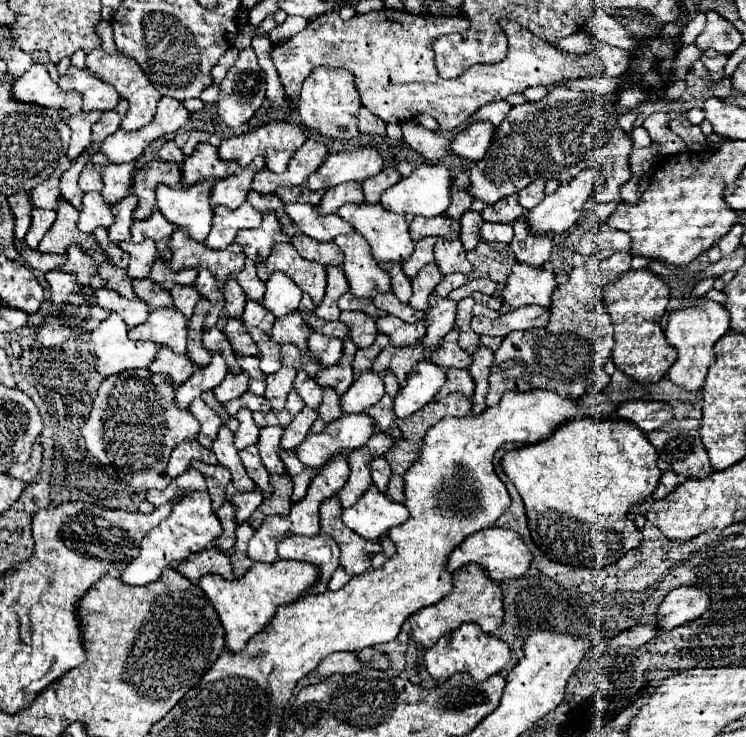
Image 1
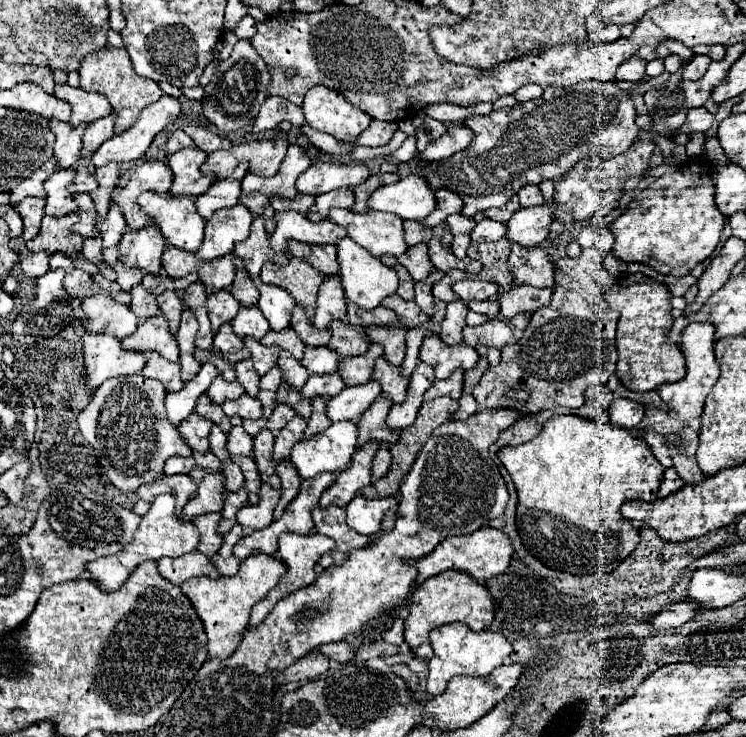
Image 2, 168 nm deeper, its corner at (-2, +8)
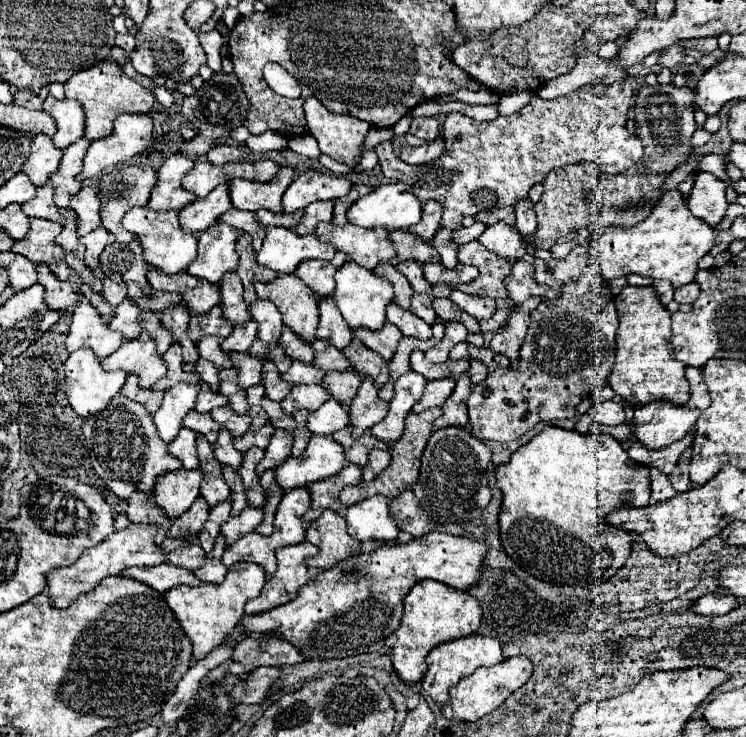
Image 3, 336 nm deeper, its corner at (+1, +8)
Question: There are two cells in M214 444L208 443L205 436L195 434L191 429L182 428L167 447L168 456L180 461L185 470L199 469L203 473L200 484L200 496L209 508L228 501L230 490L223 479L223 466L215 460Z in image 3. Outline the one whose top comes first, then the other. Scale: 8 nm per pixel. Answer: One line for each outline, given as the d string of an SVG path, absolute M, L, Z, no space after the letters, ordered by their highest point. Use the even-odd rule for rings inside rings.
M182 428L167 447L168 456L175 457L180 461L185 470L199 468L199 460L196 457L196 434L191 429Z
M196 434L196 457L199 460L199 470L203 473L200 484L200 496L207 502L209 508L228 501L230 490L223 479L223 466L215 460L214 444L208 443L205 436Z

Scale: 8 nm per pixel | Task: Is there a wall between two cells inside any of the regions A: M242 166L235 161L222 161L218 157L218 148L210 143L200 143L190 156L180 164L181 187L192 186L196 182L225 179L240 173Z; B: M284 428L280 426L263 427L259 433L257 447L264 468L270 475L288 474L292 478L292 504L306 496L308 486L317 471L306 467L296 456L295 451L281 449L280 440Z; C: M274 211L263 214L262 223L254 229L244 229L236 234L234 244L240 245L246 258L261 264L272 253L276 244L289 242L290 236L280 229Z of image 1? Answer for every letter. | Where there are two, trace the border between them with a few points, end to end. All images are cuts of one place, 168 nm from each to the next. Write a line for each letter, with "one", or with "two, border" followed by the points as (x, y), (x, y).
A: one
B: two, border (280, 447), (278, 456), (283, 462), (286, 473)
C: one

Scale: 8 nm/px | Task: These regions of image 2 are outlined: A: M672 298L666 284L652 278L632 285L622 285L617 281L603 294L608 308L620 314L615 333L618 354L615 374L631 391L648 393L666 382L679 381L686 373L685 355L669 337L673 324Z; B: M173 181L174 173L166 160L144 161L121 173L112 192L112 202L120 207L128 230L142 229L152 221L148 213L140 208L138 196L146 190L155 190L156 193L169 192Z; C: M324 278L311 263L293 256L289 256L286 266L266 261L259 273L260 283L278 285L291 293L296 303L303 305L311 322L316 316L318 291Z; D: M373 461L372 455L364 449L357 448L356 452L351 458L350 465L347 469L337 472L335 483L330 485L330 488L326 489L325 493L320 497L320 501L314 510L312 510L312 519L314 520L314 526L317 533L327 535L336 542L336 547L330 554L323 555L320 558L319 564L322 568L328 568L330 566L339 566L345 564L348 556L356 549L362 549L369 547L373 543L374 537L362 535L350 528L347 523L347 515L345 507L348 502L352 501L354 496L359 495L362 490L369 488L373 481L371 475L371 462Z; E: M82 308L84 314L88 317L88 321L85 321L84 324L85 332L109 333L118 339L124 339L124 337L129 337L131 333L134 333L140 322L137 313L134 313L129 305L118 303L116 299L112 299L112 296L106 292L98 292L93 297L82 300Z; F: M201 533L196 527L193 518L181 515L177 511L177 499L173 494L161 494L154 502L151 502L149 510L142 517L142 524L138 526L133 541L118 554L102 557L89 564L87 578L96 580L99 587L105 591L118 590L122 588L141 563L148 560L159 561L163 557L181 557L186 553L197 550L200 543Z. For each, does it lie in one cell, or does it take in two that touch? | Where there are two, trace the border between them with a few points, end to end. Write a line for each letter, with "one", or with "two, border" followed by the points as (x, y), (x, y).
A: one
B: one
C: one
D: two, border (317, 506), (325, 507), (332, 503), (344, 508)
E: one
F: one

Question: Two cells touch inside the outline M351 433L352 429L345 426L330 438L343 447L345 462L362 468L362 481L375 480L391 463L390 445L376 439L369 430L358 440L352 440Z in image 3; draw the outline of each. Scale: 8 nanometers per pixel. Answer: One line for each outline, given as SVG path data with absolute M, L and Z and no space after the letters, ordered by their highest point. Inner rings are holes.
M345 426L330 436L332 441L340 443L343 447L344 461L348 464L357 465L357 467L362 468L367 463L370 451L380 450L390 452L390 445L376 439L369 430L358 438L358 440L352 440L351 433L352 429Z
M374 450L368 453L368 460L362 467L362 481L375 480L383 470L391 463L392 455L387 451Z

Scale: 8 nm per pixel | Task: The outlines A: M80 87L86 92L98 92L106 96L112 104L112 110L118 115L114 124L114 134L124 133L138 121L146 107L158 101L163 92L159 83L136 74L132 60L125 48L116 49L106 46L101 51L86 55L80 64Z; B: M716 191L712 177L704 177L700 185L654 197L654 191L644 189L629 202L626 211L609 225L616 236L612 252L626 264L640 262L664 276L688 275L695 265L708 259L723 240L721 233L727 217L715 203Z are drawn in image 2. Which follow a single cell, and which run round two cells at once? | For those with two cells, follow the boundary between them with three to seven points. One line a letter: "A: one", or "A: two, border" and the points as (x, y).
A: one
B: one

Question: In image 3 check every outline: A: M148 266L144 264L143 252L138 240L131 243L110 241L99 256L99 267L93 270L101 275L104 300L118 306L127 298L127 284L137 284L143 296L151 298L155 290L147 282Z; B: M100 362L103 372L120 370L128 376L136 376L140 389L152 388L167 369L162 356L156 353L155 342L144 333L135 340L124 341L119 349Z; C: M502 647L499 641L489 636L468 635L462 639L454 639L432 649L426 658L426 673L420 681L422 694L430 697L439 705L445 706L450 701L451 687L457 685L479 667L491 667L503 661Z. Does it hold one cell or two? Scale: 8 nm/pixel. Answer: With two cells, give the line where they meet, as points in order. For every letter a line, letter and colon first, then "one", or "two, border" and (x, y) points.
A: two, border (99, 266), (108, 278), (115, 281), (123, 281), (126, 284)
B: one
C: one

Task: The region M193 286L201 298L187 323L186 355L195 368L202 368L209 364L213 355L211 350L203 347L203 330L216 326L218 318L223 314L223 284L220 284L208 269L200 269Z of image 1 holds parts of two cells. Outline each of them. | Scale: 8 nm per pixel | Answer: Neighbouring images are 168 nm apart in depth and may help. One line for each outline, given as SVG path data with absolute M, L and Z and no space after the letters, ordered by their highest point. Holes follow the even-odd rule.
M200 269L193 286L201 298L210 301L211 307L208 313L206 313L203 330L212 329L212 327L216 326L219 320L218 318L223 314L223 284L220 284L220 282L213 277L212 273L209 273L208 269Z
M200 298L197 307L195 307L195 312L192 317L189 317L187 323L186 355L192 360L195 368L205 367L212 360L213 353L211 350L203 347L203 323L210 307L210 301Z

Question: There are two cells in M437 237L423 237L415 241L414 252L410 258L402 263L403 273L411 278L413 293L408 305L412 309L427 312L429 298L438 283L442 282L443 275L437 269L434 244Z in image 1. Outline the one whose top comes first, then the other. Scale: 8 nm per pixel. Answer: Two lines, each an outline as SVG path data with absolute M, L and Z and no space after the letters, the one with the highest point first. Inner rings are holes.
M423 237L419 241L415 241L414 252L410 258L402 263L403 273L408 278L416 277L420 269L424 266L435 262L434 244L436 244L437 237Z
M436 262L420 269L416 277L411 278L411 286L413 293L409 299L408 305L412 309L422 310L427 312L429 308L429 298L433 294L434 289L438 283L442 282L443 275L437 269Z

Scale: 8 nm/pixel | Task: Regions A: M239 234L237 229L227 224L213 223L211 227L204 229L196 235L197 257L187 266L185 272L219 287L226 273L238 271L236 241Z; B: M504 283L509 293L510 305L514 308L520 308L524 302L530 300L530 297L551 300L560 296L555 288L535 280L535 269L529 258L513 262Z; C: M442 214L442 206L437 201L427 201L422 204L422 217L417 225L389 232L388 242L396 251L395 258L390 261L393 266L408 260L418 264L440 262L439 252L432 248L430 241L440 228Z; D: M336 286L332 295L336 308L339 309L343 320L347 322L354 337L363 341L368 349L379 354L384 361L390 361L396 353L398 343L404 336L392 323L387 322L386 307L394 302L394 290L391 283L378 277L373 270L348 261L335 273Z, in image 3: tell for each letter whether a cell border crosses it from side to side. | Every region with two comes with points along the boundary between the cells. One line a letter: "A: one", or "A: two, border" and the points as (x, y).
A: one
B: one
C: two, border (405, 230), (421, 240), (429, 242)
D: two, border (386, 321), (378, 331), (359, 328), (353, 332)

